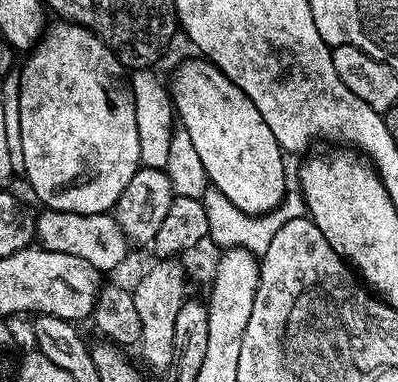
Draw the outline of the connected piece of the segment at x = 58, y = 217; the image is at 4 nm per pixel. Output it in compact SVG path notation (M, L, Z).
M43 209L41 213L42 215L37 215L34 224L36 242L41 249L80 256L80 260L88 260L88 264L92 264L99 272L114 270L125 260L128 239L113 213L77 214L47 209Z

